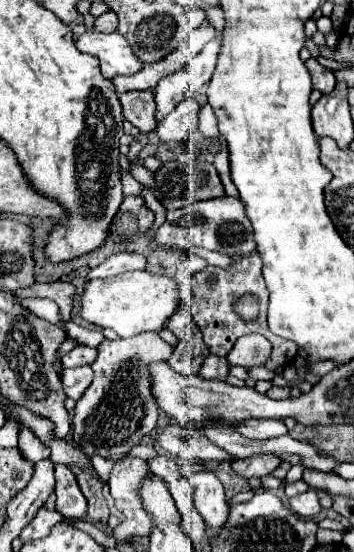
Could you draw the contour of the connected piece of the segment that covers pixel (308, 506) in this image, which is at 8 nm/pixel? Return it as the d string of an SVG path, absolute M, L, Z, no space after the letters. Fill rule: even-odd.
M308 489L300 497L292 497L290 499L290 509L300 517L314 517L314 515L318 515L322 511L318 495L316 495L314 489Z

